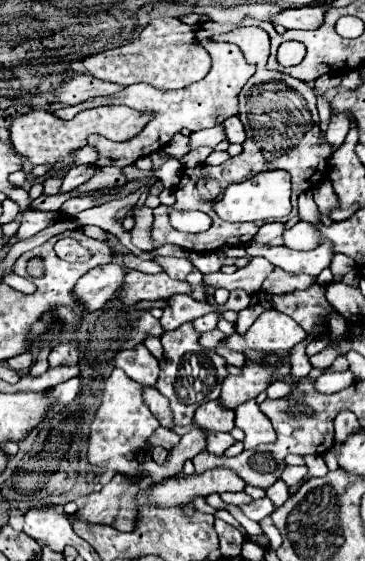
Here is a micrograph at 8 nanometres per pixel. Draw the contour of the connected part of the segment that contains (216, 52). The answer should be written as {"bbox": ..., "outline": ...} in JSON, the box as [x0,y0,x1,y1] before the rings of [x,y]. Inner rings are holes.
{"bbox":[55,37,256,161],"outline":[[[210,37],[204,39],[204,43],[210,45],[210,57],[212,57],[212,67],[208,71],[208,75],[196,83],[190,83],[184,89],[170,89],[170,91],[160,91],[154,89],[150,85],[142,85],[142,83],[134,83],[124,87],[122,91],[116,91],[114,95],[102,95],[102,97],[94,97],[90,101],[84,101],[82,105],[66,105],[62,109],[58,109],[55,115],[62,119],[72,119],[74,115],[84,109],[92,109],[103,105],[126,105],[140,113],[148,113],[150,121],[148,125],[148,133],[144,133],[144,139],[148,141],[134,141],[134,161],[138,157],[144,157],[152,151],[162,149],[176,131],[198,131],[198,129],[206,129],[206,127],[214,127],[216,123],[224,121],[230,115],[238,115],[238,91],[248,83],[248,79],[256,73],[256,67],[250,65],[242,53],[242,49],[234,43],[224,43],[224,41],[212,41]],[[220,107],[220,115],[214,115],[214,111]]]}

